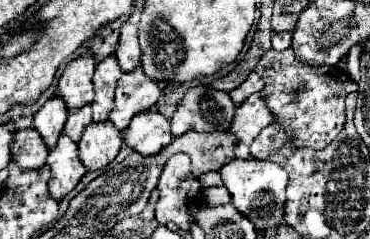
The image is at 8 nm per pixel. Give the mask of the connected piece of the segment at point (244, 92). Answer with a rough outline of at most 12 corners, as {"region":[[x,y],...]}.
{"region":[[251,72],[229,96],[241,104],[251,94],[263,90],[263,80]]}

